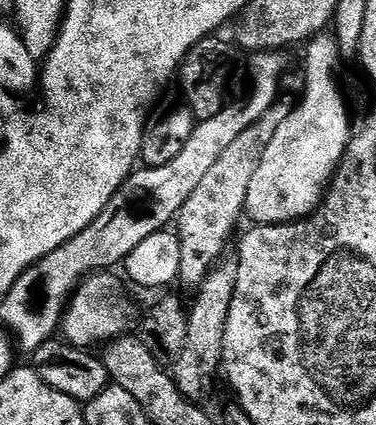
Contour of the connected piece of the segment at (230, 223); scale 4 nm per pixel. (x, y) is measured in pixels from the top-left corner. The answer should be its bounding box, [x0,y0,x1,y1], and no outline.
[176,102,291,289]

